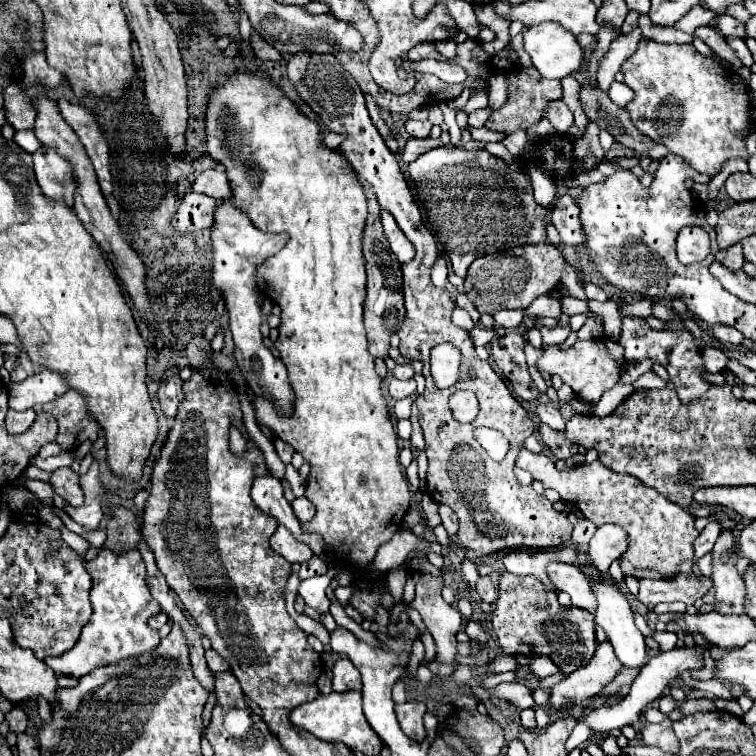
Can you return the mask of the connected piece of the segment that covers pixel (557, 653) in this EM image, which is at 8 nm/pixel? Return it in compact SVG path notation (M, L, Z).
M533 576L499 580L499 598L491 616L491 628L497 642L507 656L539 656L545 654L565 672L571 674L579 666L587 664L597 648L593 614L575 606L563 608L557 602L557 594L549 592Z

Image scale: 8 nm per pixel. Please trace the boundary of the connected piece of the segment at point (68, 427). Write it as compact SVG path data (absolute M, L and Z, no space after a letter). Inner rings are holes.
M65 392L63 396L55 398L51 402L53 408L49 408L49 404L43 406L45 412L53 414L57 424L59 424L59 432L57 432L57 444L61 446L61 450L65 452L73 452L81 442L91 440L95 442L99 436L99 426L97 422L87 414L87 406L81 394L77 392Z

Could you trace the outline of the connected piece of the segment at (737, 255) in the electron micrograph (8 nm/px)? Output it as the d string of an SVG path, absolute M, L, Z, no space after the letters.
M735 244L731 246L729 250L719 250L715 254L715 260L719 260L721 264L725 264L729 270L741 270L743 264L745 264L745 258L743 258L743 252L741 252L741 244Z

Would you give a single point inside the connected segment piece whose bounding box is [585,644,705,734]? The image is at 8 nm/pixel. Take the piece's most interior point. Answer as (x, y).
(656, 675)

